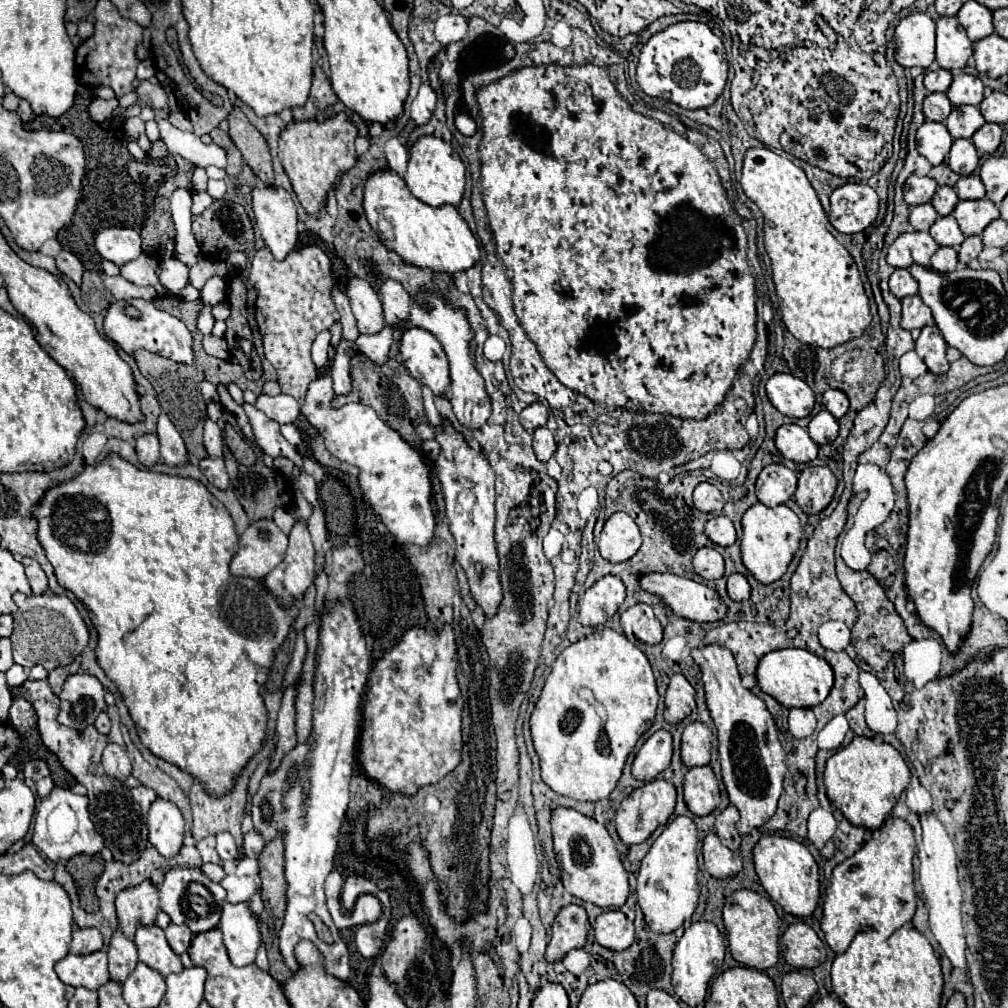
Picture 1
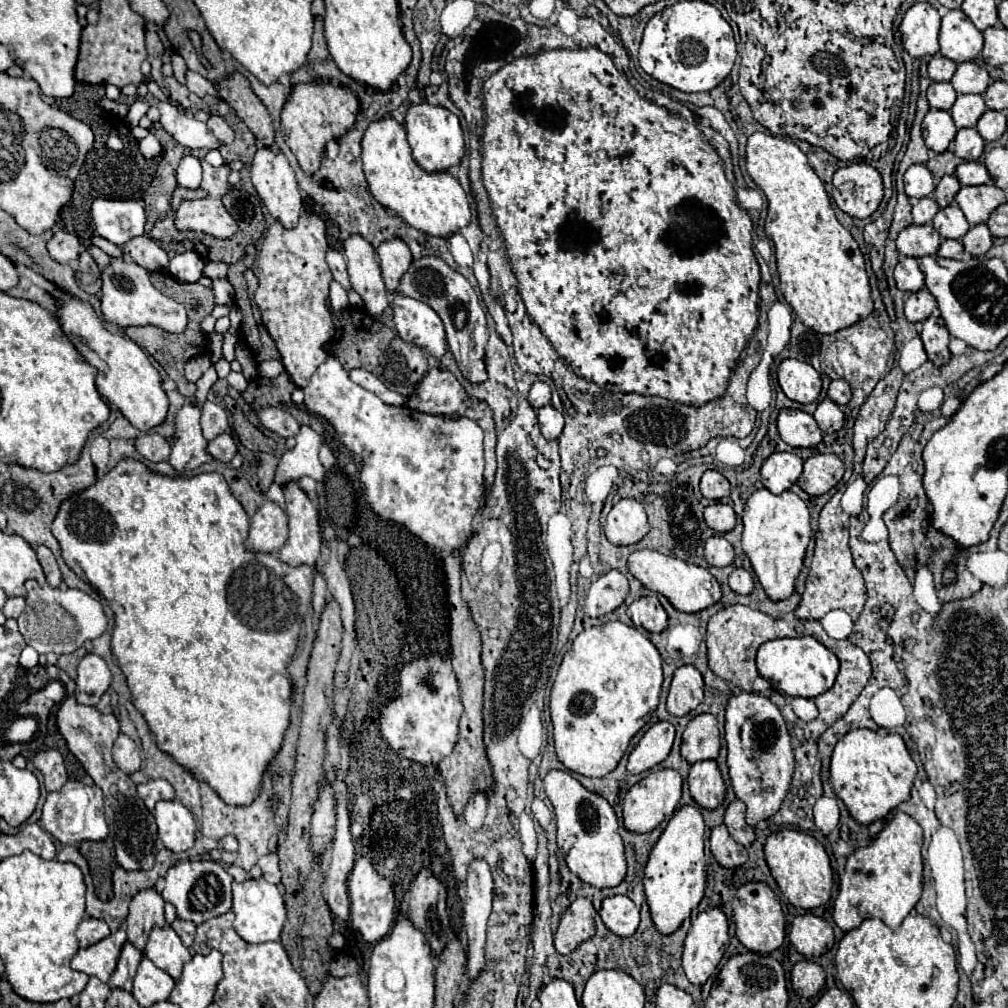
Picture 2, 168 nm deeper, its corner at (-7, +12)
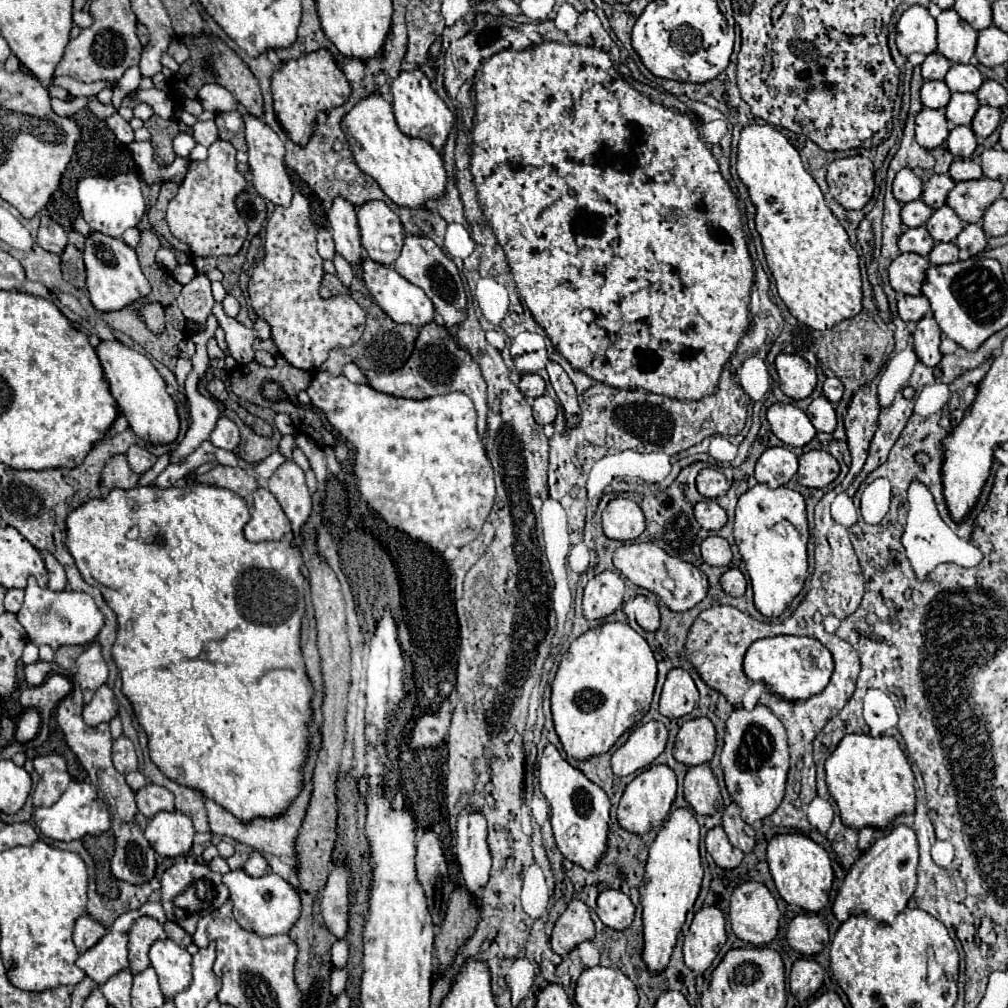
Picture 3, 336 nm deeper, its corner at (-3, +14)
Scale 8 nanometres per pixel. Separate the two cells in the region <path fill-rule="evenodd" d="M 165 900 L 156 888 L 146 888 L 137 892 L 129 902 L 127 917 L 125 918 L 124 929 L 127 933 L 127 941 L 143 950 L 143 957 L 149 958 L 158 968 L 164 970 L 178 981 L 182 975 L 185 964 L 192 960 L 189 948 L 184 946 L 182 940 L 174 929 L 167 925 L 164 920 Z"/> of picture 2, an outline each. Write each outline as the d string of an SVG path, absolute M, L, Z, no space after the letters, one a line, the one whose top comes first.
M146 888L137 892L129 902L124 929L127 941L145 951L147 937L154 926L164 927L164 905L160 892L156 888Z
M170 925L154 926L147 937L143 957L149 958L158 968L170 974L174 981L178 981L183 967L193 957L188 950Z

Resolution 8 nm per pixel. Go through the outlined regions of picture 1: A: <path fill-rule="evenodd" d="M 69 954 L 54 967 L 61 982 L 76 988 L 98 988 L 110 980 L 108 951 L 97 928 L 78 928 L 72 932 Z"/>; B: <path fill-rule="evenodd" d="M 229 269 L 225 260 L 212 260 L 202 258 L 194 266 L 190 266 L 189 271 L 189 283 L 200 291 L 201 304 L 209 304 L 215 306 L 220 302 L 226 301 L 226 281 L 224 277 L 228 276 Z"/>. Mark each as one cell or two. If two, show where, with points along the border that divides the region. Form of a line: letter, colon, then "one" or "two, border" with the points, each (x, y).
A: two, border (104, 948), (85, 954), (69, 953)
B: two, border (223, 279), (218, 275), (213, 275), (202, 286), (200, 291)

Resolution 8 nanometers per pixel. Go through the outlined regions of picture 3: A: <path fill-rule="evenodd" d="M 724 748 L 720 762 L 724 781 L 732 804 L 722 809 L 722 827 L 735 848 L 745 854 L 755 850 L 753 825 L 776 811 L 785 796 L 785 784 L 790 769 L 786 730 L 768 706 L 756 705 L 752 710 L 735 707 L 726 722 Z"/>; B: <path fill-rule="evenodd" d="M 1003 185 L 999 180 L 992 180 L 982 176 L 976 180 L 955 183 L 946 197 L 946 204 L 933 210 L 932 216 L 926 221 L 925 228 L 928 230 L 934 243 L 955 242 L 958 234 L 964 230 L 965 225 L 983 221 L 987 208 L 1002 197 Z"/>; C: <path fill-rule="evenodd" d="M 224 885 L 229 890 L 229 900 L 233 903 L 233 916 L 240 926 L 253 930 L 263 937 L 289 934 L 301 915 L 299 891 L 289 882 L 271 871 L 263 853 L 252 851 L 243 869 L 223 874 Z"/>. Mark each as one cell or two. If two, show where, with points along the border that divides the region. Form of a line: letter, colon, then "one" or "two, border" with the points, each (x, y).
A: two, border (732, 801), (740, 808), (740, 816), (752, 825)
B: two, border (945, 204), (955, 214), (965, 224)
C: two, border (242, 869), (249, 875), (256, 877), (268, 873), (270, 870)

